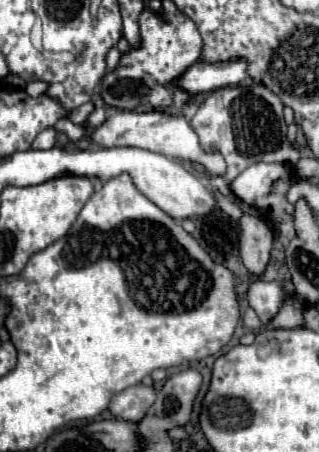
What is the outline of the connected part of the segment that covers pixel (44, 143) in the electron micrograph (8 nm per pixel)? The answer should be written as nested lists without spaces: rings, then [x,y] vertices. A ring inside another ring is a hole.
[[[48,127],[48,129],[44,129],[38,137],[36,137],[36,141],[32,143],[32,149],[50,149],[50,147],[54,147],[54,143],[56,143],[56,129],[54,127]]]

